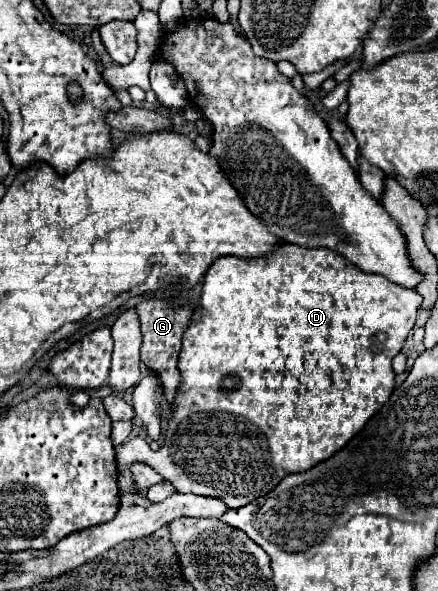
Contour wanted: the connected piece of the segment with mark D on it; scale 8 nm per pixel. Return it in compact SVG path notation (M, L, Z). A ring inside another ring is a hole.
M280 243L268 255L254 257L254 259L244 259L244 257L234 257L234 255L218 257L206 271L200 305L194 309L192 323L186 329L184 339L182 339L182 351L180 351L180 361L178 361L178 369L182 373L178 407L170 415L164 443L155 452L142 437L128 439L120 447L115 447L118 471L128 469L135 462L148 463L164 479L168 479L176 491L218 497L230 509L244 507L252 503L254 499L264 497L268 491L272 491L280 483L284 475L306 471L312 465L328 459L338 449L342 449L364 427L364 423L388 401L394 389L392 359L402 349L408 333L412 331L420 303L422 303L422 295L416 293L414 289L400 287L398 283L392 283L376 273L364 273L356 269L356 265L348 263L348 259L342 259L340 253L334 253L326 247L308 249L294 243Z

